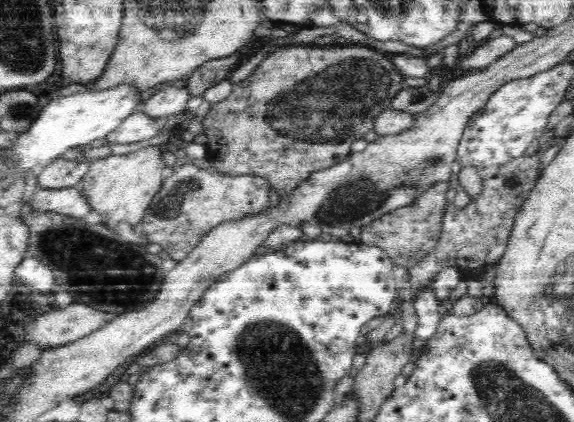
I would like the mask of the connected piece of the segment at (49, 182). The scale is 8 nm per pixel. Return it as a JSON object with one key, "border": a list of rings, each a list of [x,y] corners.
{"border":[[[60,156],[41,169],[37,183],[40,184],[41,189],[78,186],[88,173],[90,164],[90,162],[72,161]]]}

